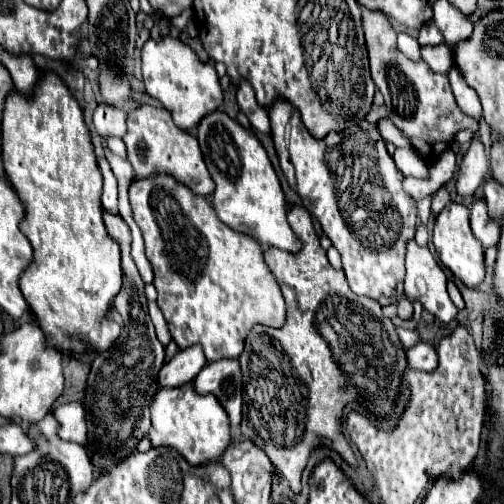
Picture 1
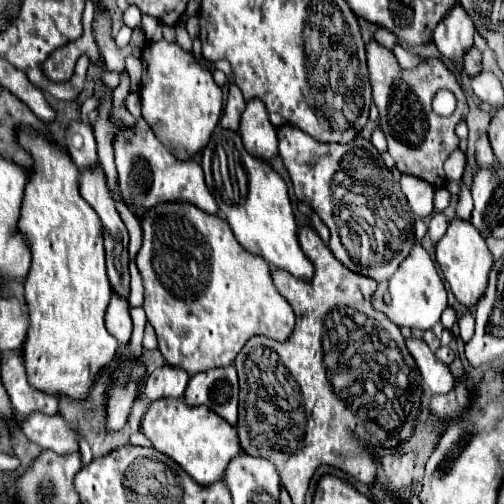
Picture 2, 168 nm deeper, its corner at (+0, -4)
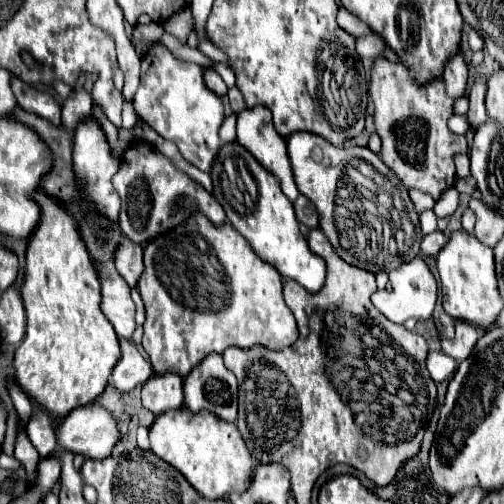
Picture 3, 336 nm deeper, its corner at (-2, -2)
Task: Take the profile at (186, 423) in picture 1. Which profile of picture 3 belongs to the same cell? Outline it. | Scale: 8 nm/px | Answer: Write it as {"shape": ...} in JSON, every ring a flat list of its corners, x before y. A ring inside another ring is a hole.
{"shape":[[182,407,178,413,164,413,162,417,156,417,150,427,150,443,154,455,176,467,204,499,226,497,234,491,240,493,250,485,254,459,246,449,238,427,222,421,210,411,190,413]]}

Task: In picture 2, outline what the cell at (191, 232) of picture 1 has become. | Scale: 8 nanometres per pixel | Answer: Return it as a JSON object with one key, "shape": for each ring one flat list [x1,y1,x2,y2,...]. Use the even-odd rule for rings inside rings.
{"shape":[[170,201,148,209,142,219,144,241,136,255,138,269,144,277,144,309,156,329,158,349,168,365,184,367,190,375,212,367,228,367,252,335,266,335,286,341,294,327,294,311,272,283,272,271,260,255,252,255,236,243,232,229,222,217,210,215,192,203]]}

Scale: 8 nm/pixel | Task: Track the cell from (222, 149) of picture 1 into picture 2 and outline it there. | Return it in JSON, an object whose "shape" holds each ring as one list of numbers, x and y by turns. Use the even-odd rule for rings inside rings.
{"shape":[[218,125,200,153,200,165,222,217,228,221,234,237,246,251,264,257,270,267,286,269,294,277,308,279,314,275,312,261,302,253,296,239,298,227,284,179,266,161,248,153,236,131]]}

